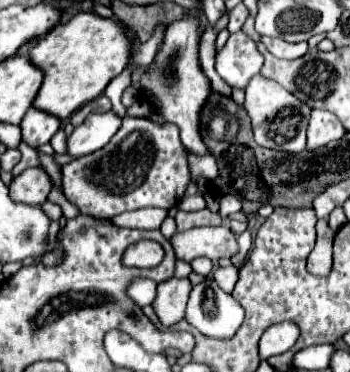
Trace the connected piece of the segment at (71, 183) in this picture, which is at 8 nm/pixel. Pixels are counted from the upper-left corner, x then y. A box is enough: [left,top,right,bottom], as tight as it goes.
[62,117,192,219]

